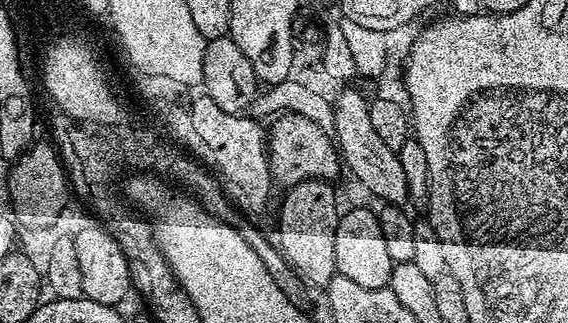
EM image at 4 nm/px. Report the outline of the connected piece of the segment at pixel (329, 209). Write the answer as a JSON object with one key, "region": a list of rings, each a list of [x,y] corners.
{"region":[[[308,180],[307,182],[299,182],[296,186],[288,189],[284,193],[285,201],[281,204],[281,240],[279,239],[279,247],[281,253],[285,255],[285,260],[307,281],[314,289],[324,289],[331,282],[331,278],[337,275],[337,267],[335,266],[335,230],[339,219],[339,211],[337,212],[337,196],[333,193],[334,185],[324,180]]]}

